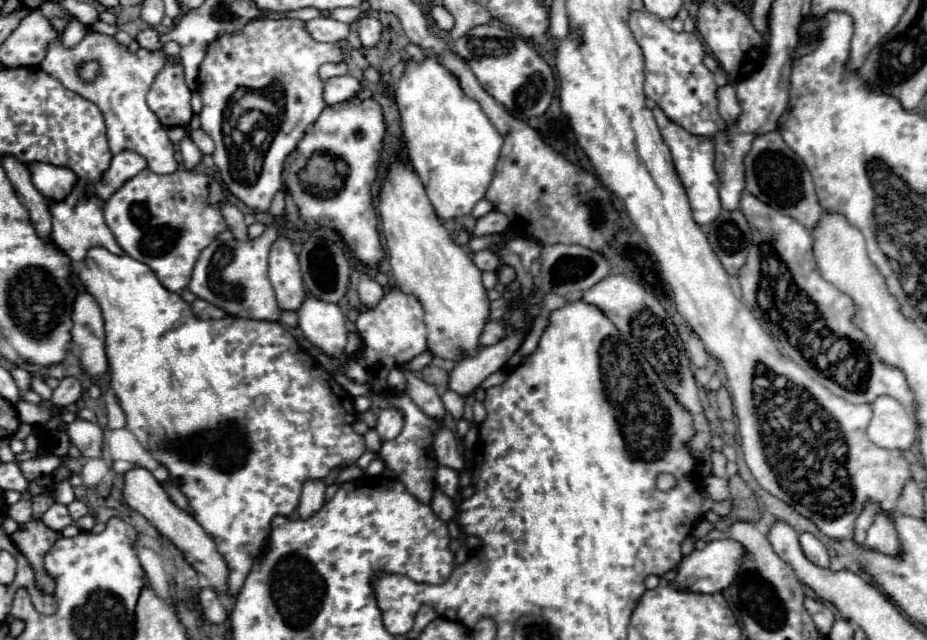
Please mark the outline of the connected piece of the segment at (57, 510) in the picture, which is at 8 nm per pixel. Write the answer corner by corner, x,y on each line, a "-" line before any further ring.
52,504
52,506
44,512
42,522
44,522
48,528
60,532
60,530
66,528
68,524
72,524
72,518
70,518
68,508
66,508
64,504

